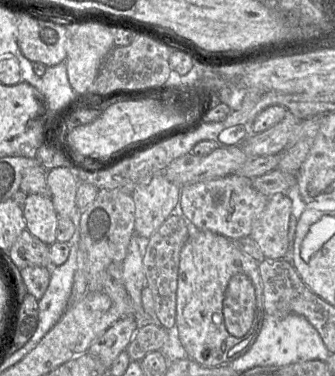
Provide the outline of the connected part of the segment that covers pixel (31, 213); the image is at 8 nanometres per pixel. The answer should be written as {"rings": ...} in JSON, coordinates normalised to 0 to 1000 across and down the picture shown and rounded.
{"rings":[[[81,519],[69,551],[78,609],[140,652],[167,644],[173,569],[152,527]]]}

